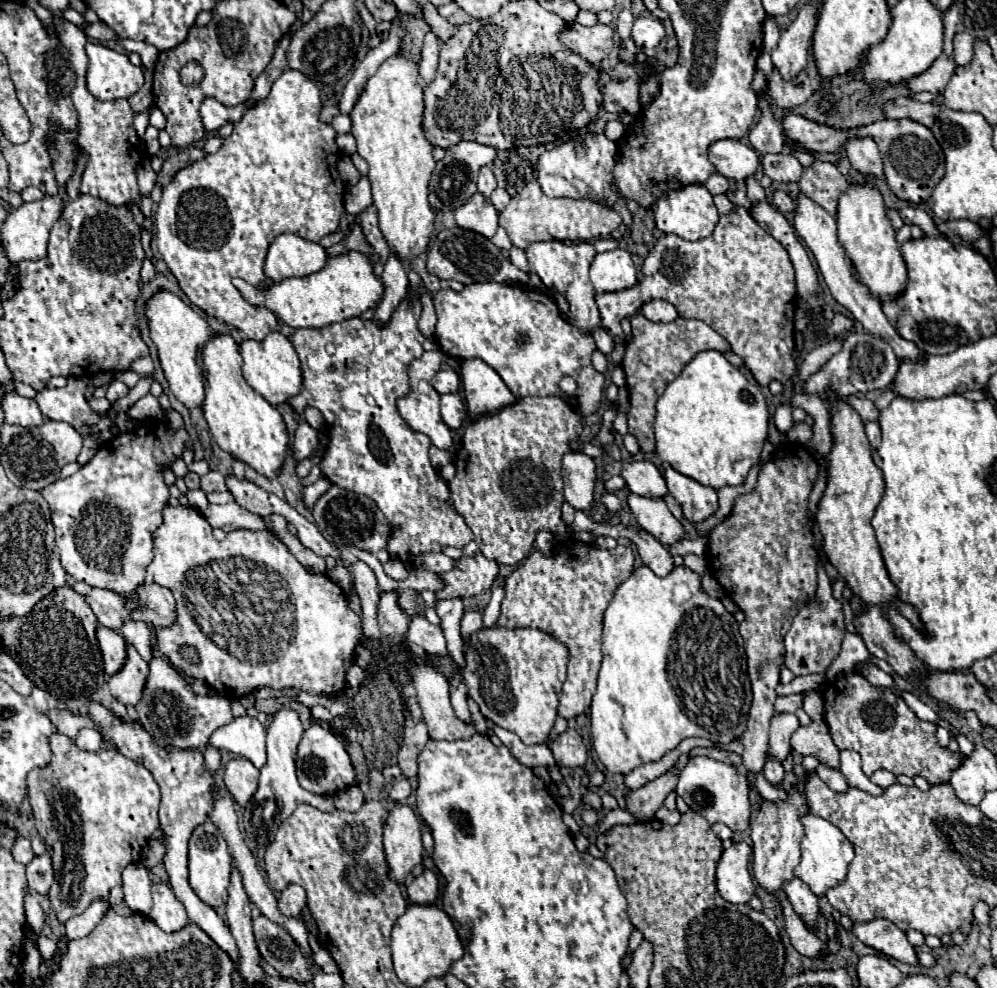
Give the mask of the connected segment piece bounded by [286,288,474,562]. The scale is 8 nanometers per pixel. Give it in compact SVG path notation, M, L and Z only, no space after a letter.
M408 288L404 300L394 308L388 324L378 326L374 320L362 320L362 318L350 318L342 322L342 326L334 328L320 328L320 330L296 330L292 340L292 346L298 352L300 366L304 372L304 384L298 396L288 398L286 402L292 406L294 412L304 414L306 406L314 406L324 416L326 426L326 448L320 460L322 474L336 486L364 494L372 498L378 508L384 512L392 526L392 536L388 542L390 558L410 562L420 552L436 550L440 552L442 546L454 546L464 548L474 534L464 524L462 516L458 516L452 506L448 504L448 484L440 478L436 468L428 460L428 448L430 440L422 432L416 432L404 424L404 418L400 416L396 408L396 400L400 396L408 396L412 390L408 380L408 364L422 356L422 342L424 336L418 330L418 320L422 312L422 302L416 298L416 292Z

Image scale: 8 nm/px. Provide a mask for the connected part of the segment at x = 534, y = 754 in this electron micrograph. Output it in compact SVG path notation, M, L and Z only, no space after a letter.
M494 726L492 730L498 734L500 742L502 742L524 766L530 766L530 768L534 768L534 766L544 766L544 768L548 768L548 766L556 764L554 758L552 758L550 748L548 748L546 744L526 746L524 742L520 742L520 738L518 738L516 734L512 734L512 732L508 732L508 730L502 730L502 728L498 728L498 726Z

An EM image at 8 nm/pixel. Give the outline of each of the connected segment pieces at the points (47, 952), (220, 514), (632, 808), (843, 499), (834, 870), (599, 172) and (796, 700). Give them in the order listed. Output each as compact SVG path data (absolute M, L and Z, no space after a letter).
M38 934L36 944L38 944L38 950L40 950L40 954L42 954L42 958L44 958L44 960L52 958L52 954L54 954L54 950L56 950L56 942L54 942L54 940L46 938L44 934Z
M228 502L228 504L208 504L208 508L202 512L204 518L210 522L212 528L220 528L224 532L232 532L232 530L260 530L260 528L268 528L272 534L276 534L270 524L254 512L248 512L244 508L240 508L240 504L236 502Z
M666 772L664 776L648 782L638 790L630 790L626 794L626 810L636 816L638 822L652 820L656 810L662 806L664 798L676 788L676 776Z
M828 400L830 404L830 428L832 428L832 452L828 466L828 486L822 500L818 502L816 522L824 540L824 552L828 554L832 566L848 582L854 594L862 598L864 604L884 606L894 600L900 614L906 616L914 626L920 628L918 614L914 606L904 604L896 598L896 586L890 582L886 566L880 556L880 548L874 536L870 520L884 494L884 476L880 468L872 462L870 444L864 432L864 422L860 414L844 400Z
M812 814L804 816L804 840L800 840L800 846L802 846L802 860L796 866L794 876L804 880L814 894L824 894L828 888L840 884L846 878L848 864L854 858L854 848L834 824Z
M582 132L578 138L560 144L554 150L548 150L540 156L536 174L538 184L548 196L566 196L566 198L590 198L614 206L618 198L618 188L614 184L614 152L618 150L616 142L610 142L604 134Z
M802 694L782 696L774 704L774 712L796 712L802 706Z

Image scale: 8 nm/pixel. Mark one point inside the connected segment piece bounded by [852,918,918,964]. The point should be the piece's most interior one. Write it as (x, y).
(882, 935)

